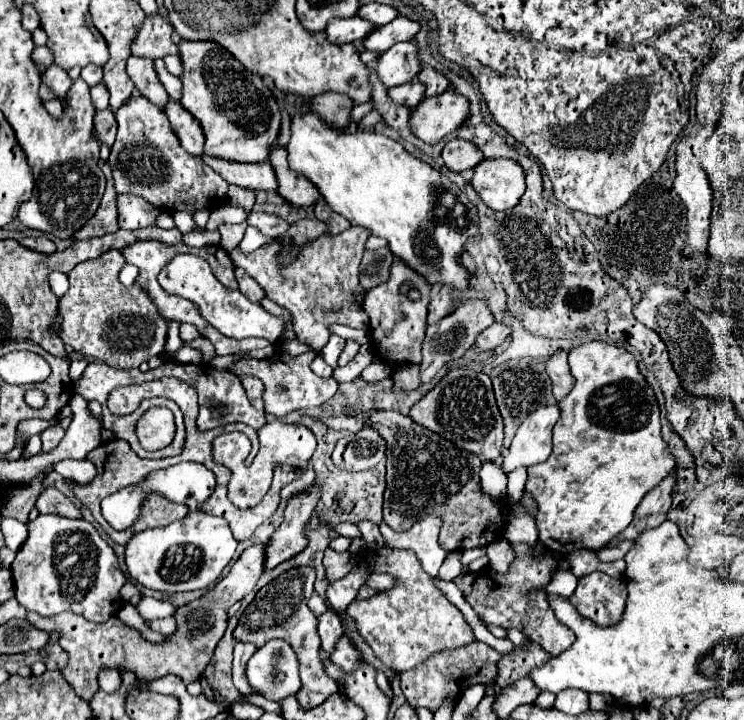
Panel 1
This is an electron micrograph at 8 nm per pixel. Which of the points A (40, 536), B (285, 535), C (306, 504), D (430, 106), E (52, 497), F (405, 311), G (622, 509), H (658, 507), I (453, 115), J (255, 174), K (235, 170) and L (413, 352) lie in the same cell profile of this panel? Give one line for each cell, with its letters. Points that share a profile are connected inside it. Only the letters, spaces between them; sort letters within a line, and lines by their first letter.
A
B C
D I
E
F L
G
H
J K

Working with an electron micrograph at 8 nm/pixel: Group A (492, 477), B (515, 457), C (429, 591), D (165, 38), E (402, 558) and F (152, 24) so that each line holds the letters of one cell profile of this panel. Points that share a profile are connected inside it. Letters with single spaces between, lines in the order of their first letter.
A
B
C E
D F

